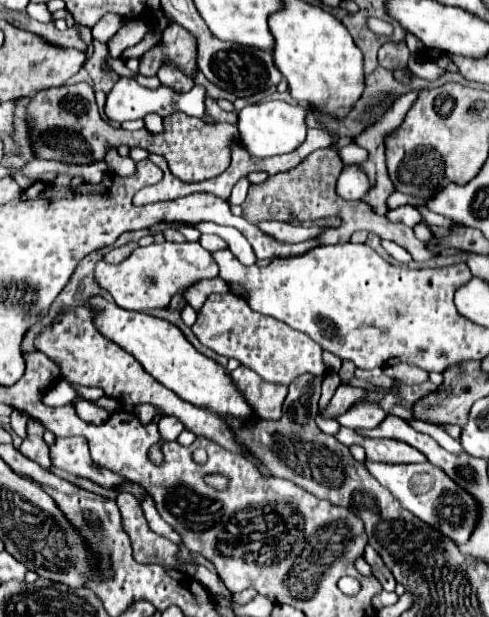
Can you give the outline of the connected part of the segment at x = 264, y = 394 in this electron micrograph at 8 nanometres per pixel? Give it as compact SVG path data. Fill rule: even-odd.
M247 366L235 368L231 372L231 376L239 384L239 390L245 394L247 402L251 404L251 408L255 410L255 414L259 418L265 418L265 420L279 420L281 418L283 398L287 396L285 386L265 382Z

